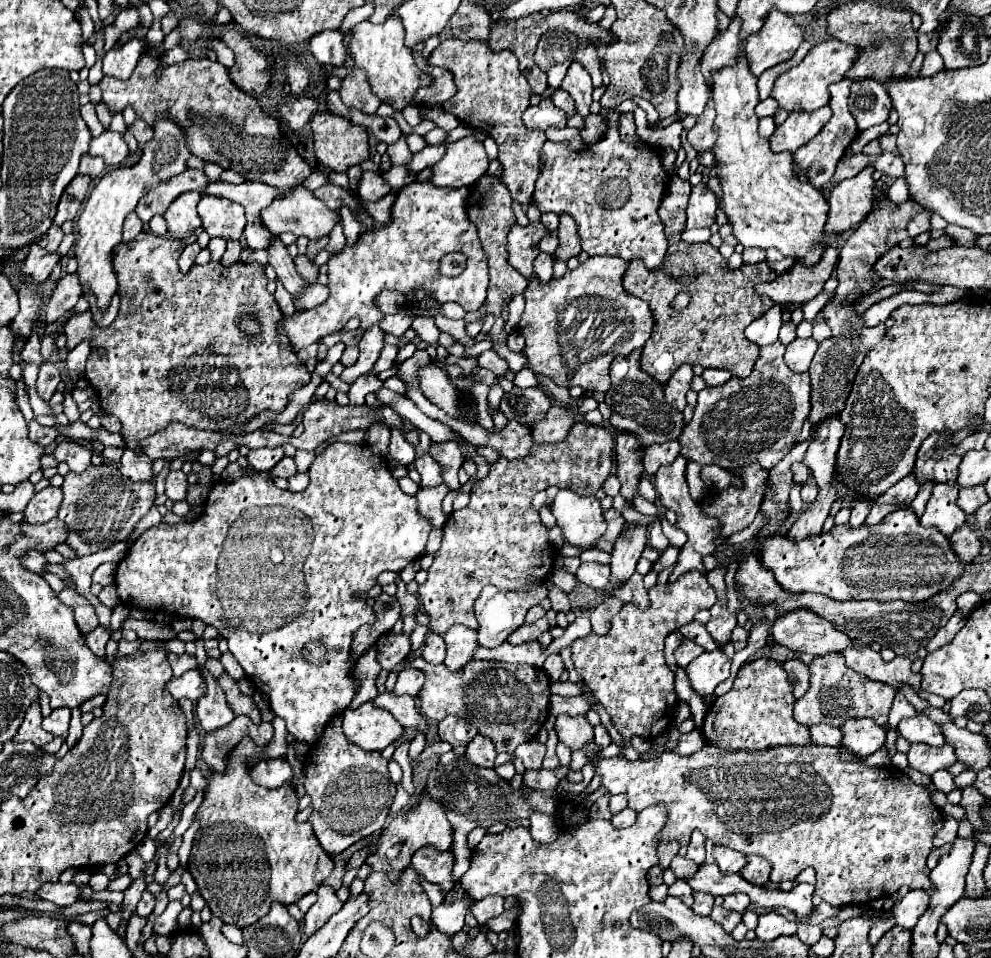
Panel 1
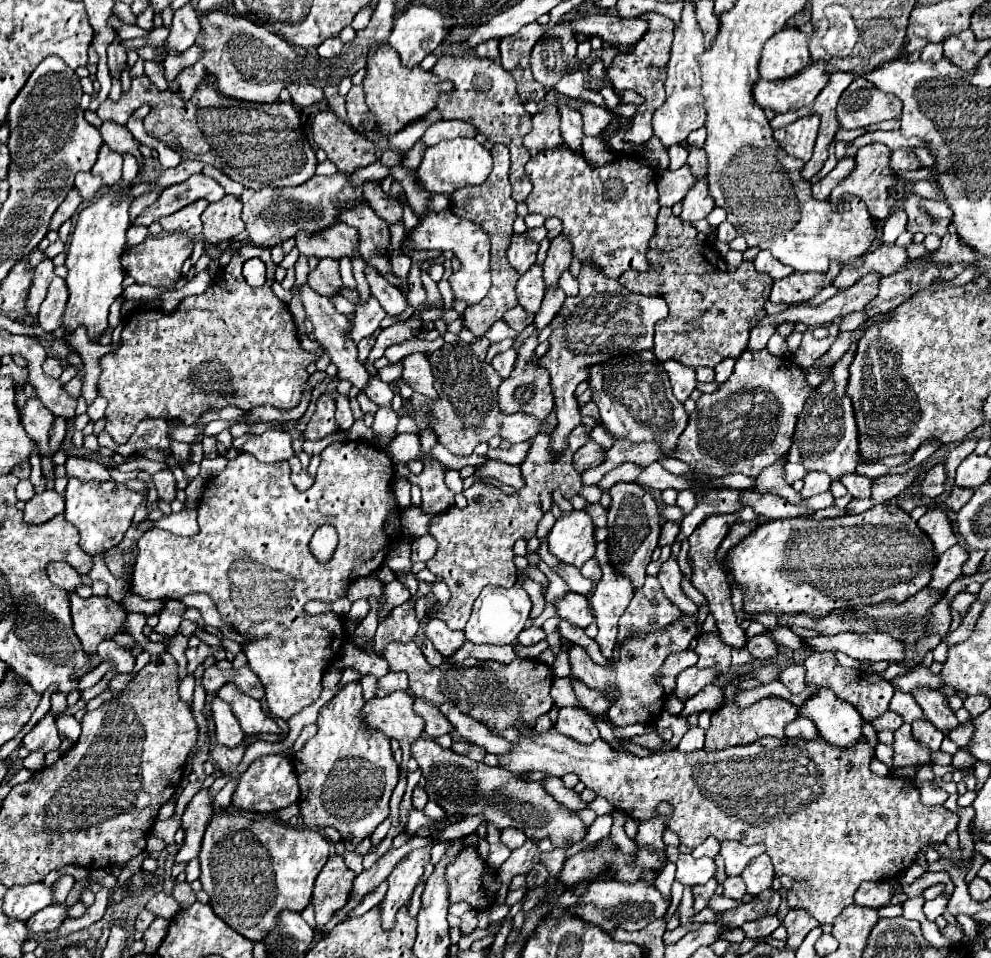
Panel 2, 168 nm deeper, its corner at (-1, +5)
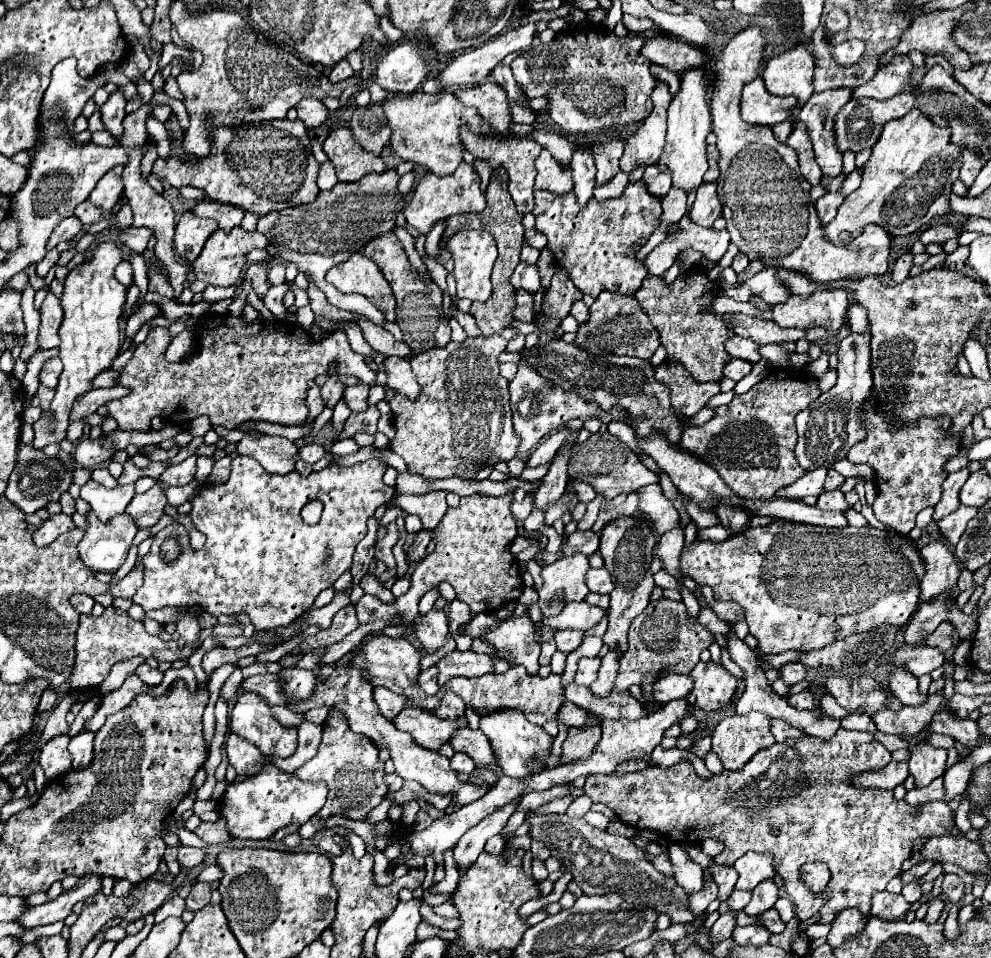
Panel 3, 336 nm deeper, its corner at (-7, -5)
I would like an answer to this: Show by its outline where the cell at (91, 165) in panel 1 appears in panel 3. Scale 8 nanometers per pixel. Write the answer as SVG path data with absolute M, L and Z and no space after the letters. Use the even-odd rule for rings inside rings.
M86 200L84 204L80 204L80 206L74 210L74 216L78 216L84 226L90 226L90 224L98 222L98 220L102 218L102 214L104 214L102 208L94 206L90 200Z

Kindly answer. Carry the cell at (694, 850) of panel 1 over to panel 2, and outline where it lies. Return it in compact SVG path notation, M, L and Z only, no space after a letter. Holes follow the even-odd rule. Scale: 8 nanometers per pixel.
M710 836L704 844L700 844L698 848L694 848L692 856L694 856L694 858L702 858L702 856L716 858L716 856L718 856L718 852L720 852L720 842L718 842L718 840L714 840L714 838Z

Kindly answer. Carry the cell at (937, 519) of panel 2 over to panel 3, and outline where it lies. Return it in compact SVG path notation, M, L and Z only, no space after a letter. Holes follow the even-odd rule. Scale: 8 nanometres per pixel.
M930 540L920 552L924 554L926 564L922 600L928 602L940 594L952 594L952 598L956 598L960 594L960 588L956 588L960 566L952 548L944 540Z

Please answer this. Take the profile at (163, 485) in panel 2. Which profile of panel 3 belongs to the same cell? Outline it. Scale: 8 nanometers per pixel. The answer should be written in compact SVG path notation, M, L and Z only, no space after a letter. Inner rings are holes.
M156 484L148 492L136 494L132 498L132 502L128 504L128 510L126 512L132 514L132 518L136 518L138 528L150 528L150 526L154 526L162 518L166 506L168 506L166 494Z

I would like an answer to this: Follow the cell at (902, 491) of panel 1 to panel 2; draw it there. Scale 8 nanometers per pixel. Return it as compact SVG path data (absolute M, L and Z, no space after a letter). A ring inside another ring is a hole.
M846 474L846 476L842 476L840 482L846 486L846 490L854 498L870 498L870 484L872 484L870 478L864 478L858 474Z

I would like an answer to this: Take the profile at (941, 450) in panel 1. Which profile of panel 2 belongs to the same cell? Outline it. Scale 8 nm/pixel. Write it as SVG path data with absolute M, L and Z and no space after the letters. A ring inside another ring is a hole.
M936 464L930 470L926 470L926 476L922 480L922 494L926 494L928 498L936 498L944 492L944 464Z

